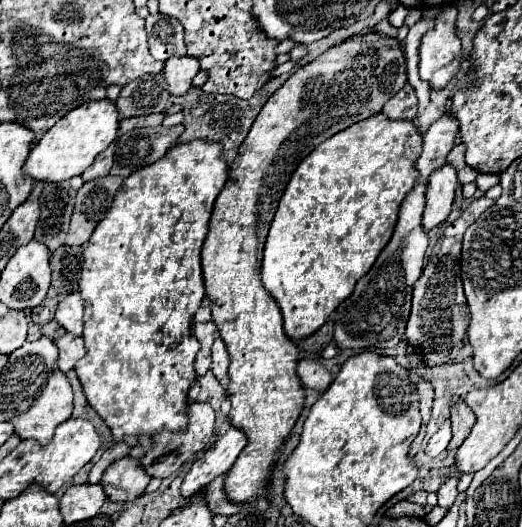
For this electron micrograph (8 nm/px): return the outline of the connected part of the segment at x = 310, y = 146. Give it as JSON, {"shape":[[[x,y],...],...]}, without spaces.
{"shape":[[[367,32],[357,34],[341,44],[331,46],[321,56],[317,56],[313,62],[301,66],[297,72],[291,74],[291,78],[271,94],[271,98],[261,108],[259,116],[255,118],[247,138],[239,146],[239,152],[229,166],[229,180],[225,188],[219,192],[213,214],[209,220],[209,234],[205,238],[203,250],[201,250],[201,262],[203,262],[203,278],[205,278],[205,292],[211,298],[211,310],[213,310],[213,322],[217,324],[217,330],[229,350],[229,386],[227,392],[231,396],[231,424],[241,428],[247,436],[247,446],[235,460],[233,468],[227,472],[225,478],[225,490],[229,500],[235,502],[251,502],[259,496],[261,484],[269,480],[271,464],[275,462],[275,452],[283,444],[283,440],[289,436],[295,420],[299,418],[303,410],[305,390],[303,384],[295,372],[297,360],[299,360],[299,348],[297,344],[283,332],[283,316],[277,306],[277,302],[271,298],[271,294],[263,288],[263,282],[259,278],[261,274],[261,258],[263,258],[263,244],[273,220],[273,214],[277,210],[277,202],[293,174],[293,170],[299,166],[299,162],[315,150],[323,140],[331,138],[333,134],[349,128],[355,122],[361,122],[377,112],[381,112],[383,104],[393,98],[407,82],[405,72],[405,54],[403,46],[397,38],[383,36],[379,32]]]}

